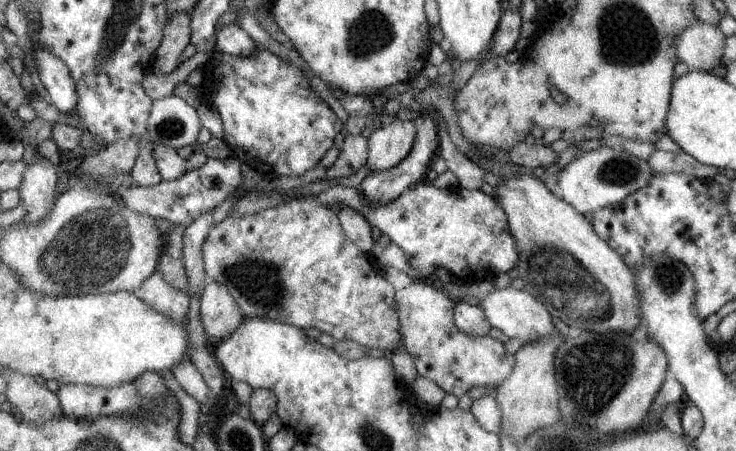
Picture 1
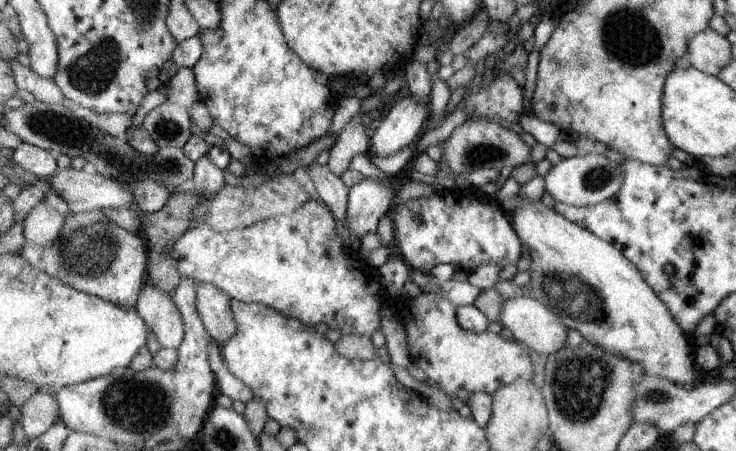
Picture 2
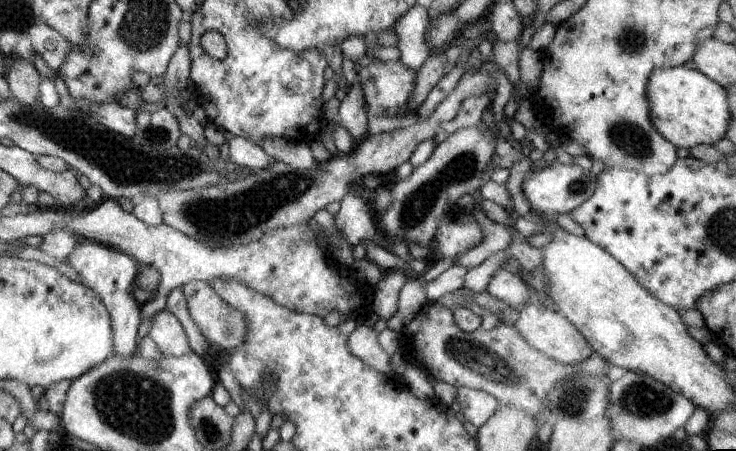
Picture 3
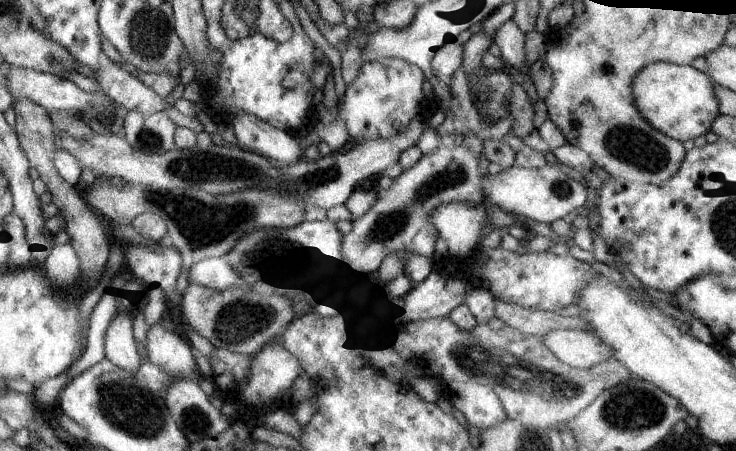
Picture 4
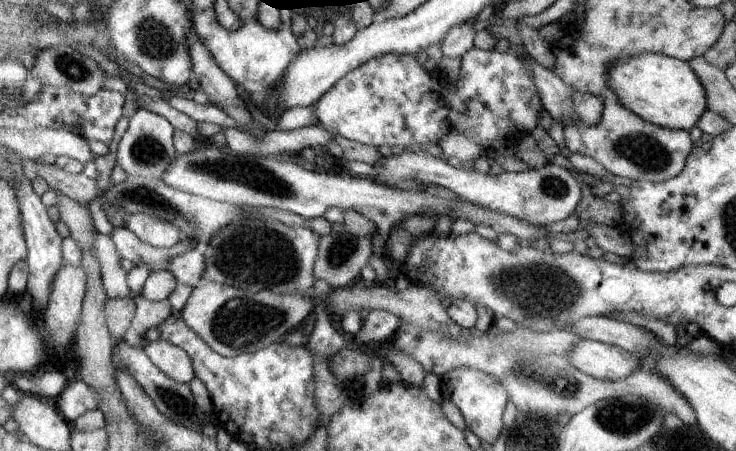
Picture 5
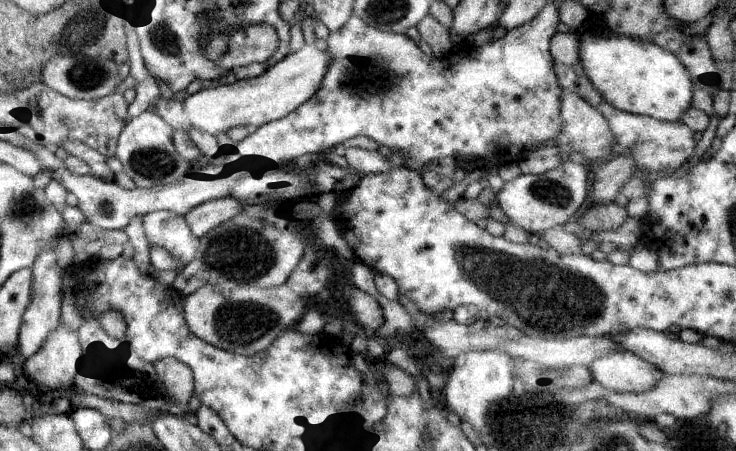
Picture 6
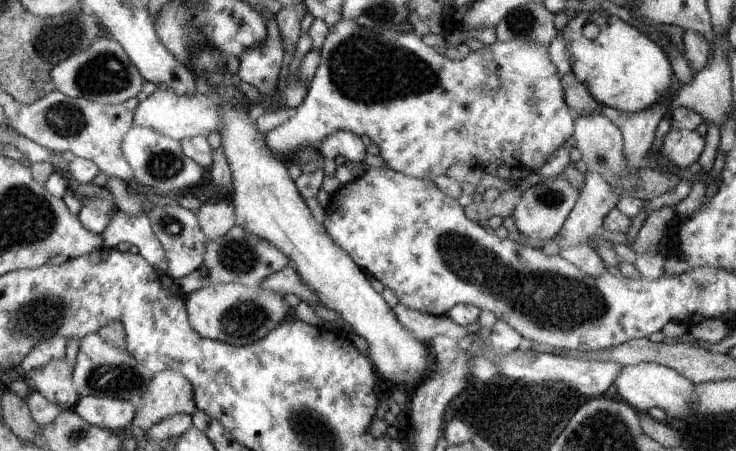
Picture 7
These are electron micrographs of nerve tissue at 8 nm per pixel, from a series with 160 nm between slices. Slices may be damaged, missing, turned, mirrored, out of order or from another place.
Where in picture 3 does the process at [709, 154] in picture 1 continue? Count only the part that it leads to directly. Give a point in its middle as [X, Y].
[687, 108]

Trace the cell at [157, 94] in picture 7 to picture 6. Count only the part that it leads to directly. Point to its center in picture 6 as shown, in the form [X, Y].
[255, 102]

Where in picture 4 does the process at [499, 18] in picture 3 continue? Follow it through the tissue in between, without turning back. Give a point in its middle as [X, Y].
[510, 39]

